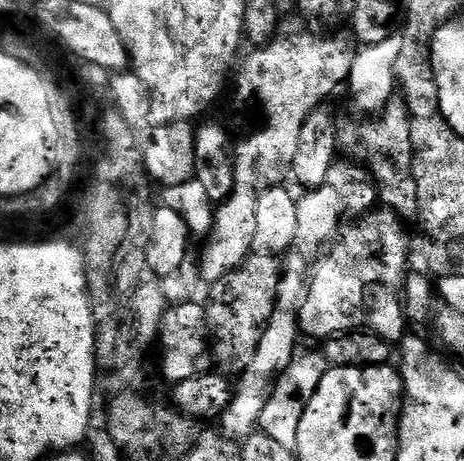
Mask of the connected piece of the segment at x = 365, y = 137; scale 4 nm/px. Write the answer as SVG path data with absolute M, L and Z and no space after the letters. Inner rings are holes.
M390 102L379 118L349 120L340 125L339 144L350 152L354 161L360 162L368 175L379 185L379 200L382 205L405 214L417 202L417 183L413 177L413 147L411 146L411 126L409 111L404 103Z

